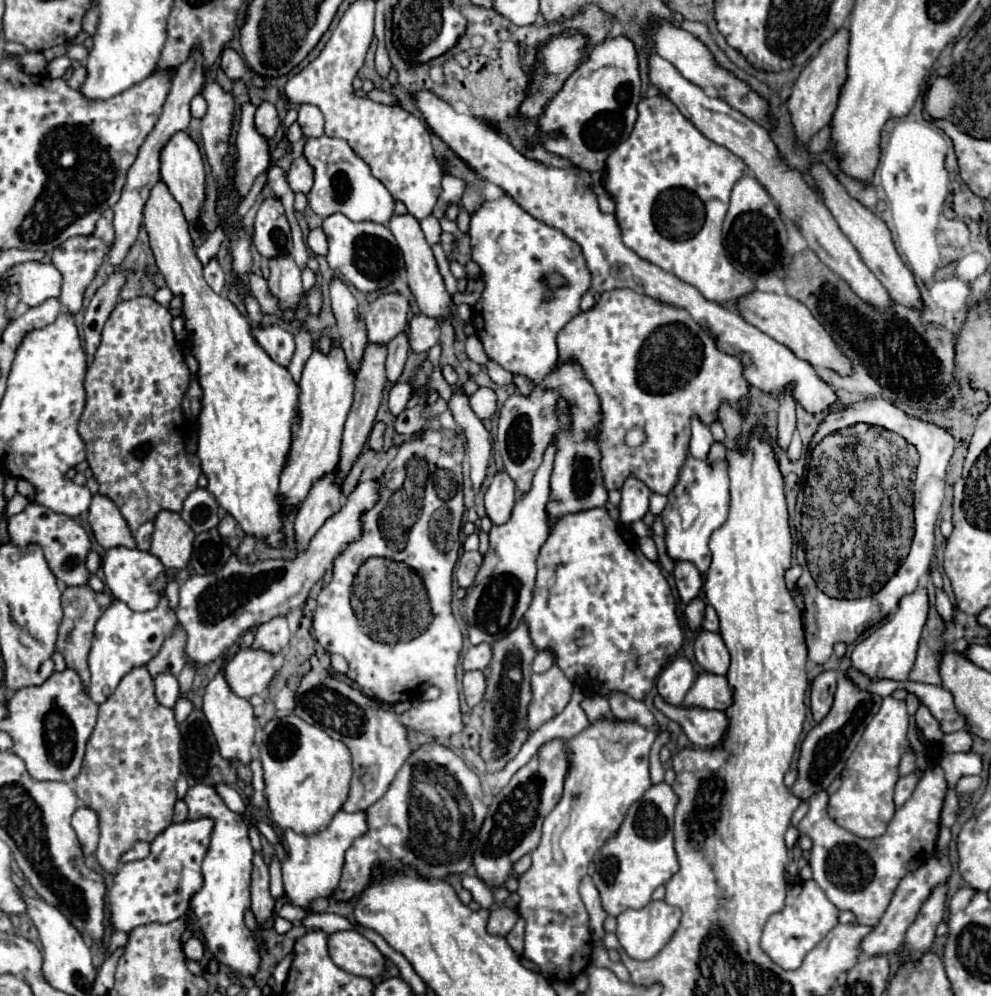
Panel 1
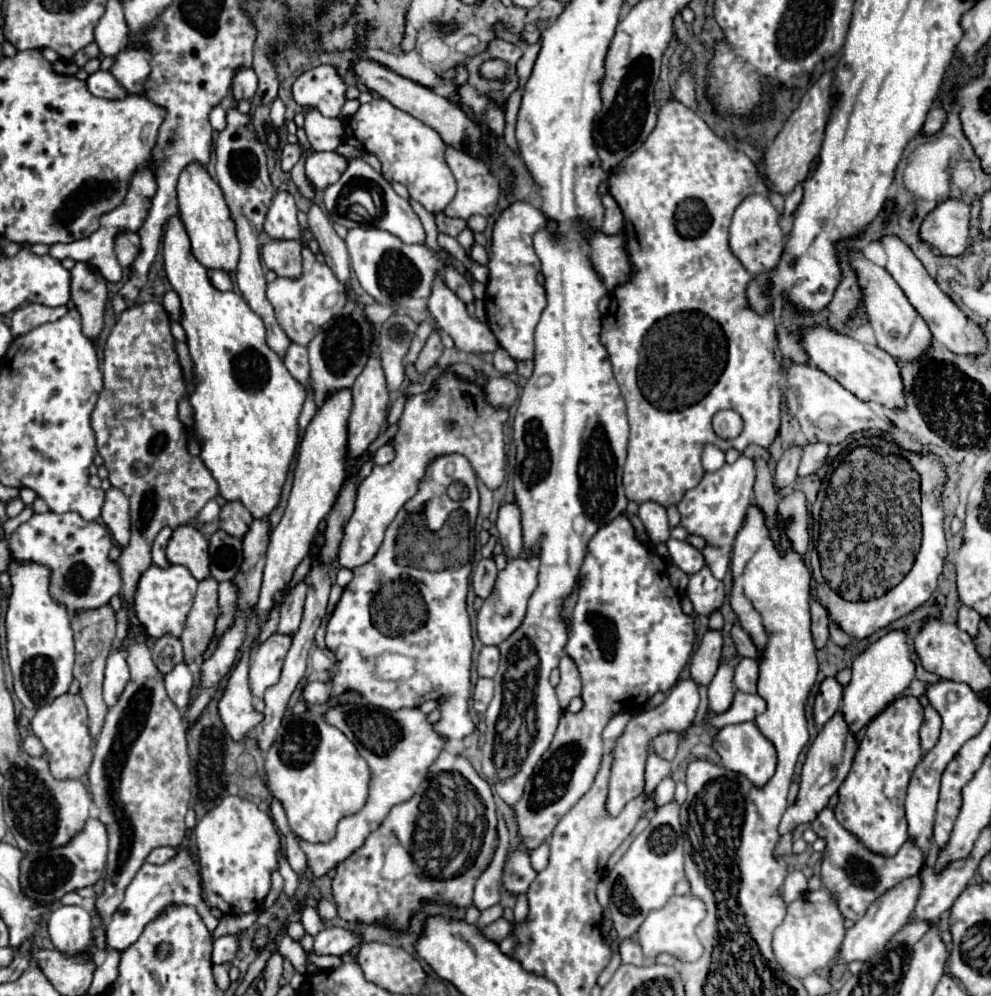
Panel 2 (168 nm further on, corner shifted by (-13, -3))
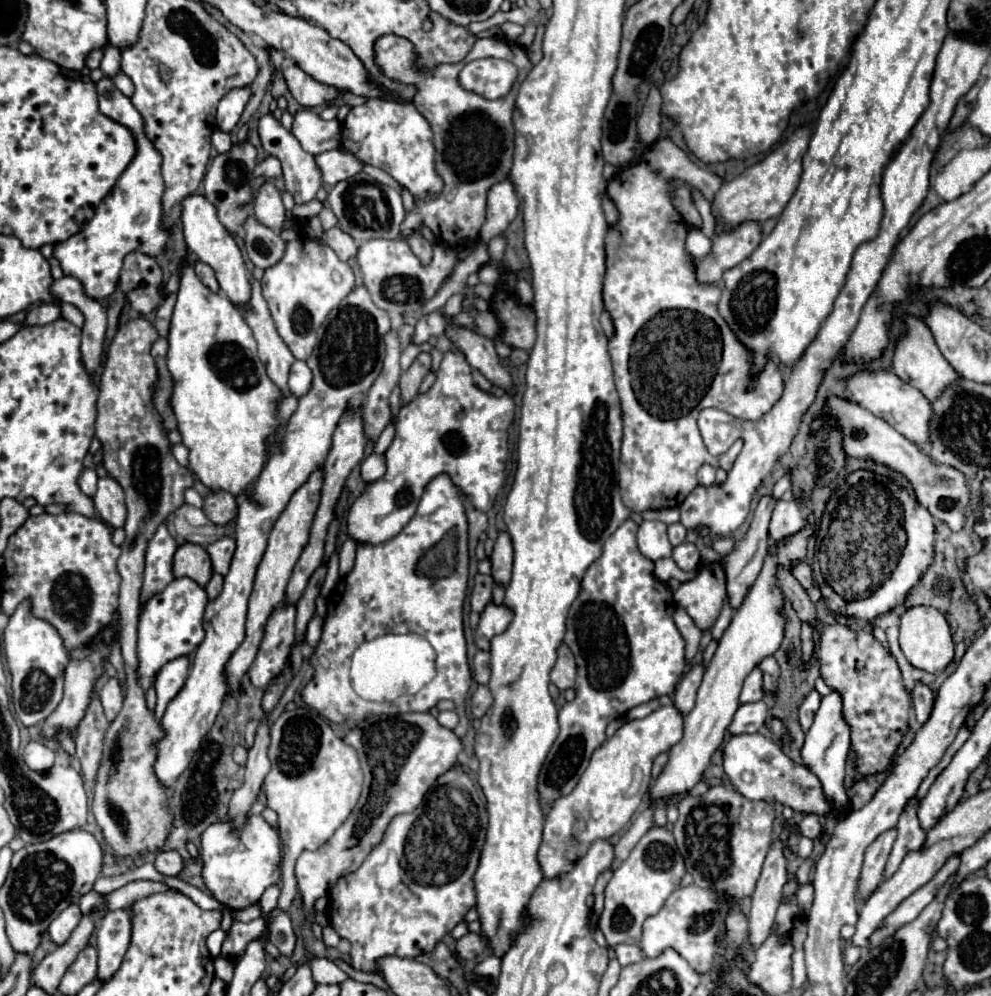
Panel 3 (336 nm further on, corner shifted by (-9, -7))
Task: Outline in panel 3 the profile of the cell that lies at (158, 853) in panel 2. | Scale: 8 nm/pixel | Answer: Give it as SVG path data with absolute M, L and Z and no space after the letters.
M161 851L155 857L155 869L163 875L177 875L183 869L183 859L177 851Z

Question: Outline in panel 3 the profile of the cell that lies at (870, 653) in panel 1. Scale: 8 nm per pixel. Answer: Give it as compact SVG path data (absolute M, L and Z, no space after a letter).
M831 691L827 697L823 697L821 707L815 713L815 721L813 721L811 729L807 731L807 739L805 739L805 745L801 751L805 765L819 777L823 791L825 791L825 797L827 797L829 805L833 807L833 819L827 819L825 829L819 837L819 841L823 845L827 845L827 841L831 839L837 823L843 819L841 813L845 813L845 807L849 805L849 797L845 793L845 783L843 783L845 761L847 761L849 749L851 749L851 727L843 717L843 697L839 691Z

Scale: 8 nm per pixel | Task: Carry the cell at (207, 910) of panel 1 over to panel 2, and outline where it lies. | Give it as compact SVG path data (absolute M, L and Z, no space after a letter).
M225 797L197 823L195 845L201 859L205 903L231 915L255 911L259 907L257 897L265 899L271 889L271 873L279 869L281 843L271 815L241 797Z

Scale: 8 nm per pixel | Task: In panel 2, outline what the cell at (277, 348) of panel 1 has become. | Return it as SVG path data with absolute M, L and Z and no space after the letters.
M291 343L285 359L283 359L285 367L289 369L289 373L299 381L299 383L307 383L309 377L309 357L307 357L307 347L301 347L297 343Z

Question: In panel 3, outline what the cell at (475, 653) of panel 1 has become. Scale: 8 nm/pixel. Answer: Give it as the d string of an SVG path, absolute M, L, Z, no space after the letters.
M477 651L475 659L473 659L473 679L481 685L489 683L491 677L491 665L489 665L489 651Z

